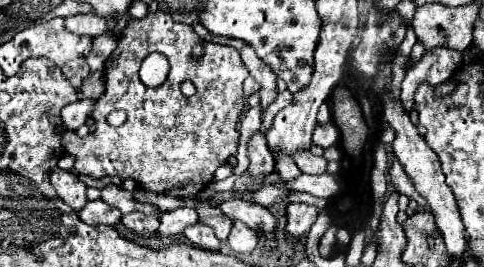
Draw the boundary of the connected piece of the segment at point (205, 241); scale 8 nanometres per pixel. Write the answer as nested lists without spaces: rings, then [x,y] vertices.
[[[195,222],[191,226],[185,228],[185,238],[193,244],[193,246],[199,246],[199,248],[205,248],[205,250],[219,250],[221,242],[219,238],[213,234],[211,226],[207,224],[201,224],[201,222]]]

